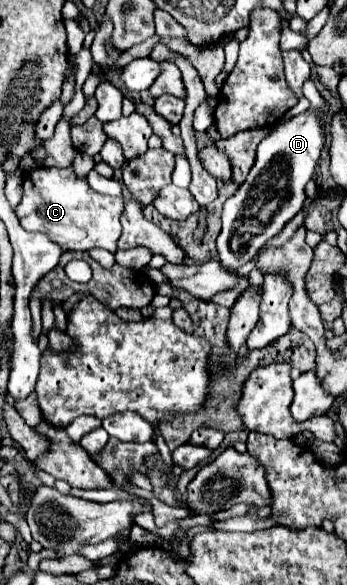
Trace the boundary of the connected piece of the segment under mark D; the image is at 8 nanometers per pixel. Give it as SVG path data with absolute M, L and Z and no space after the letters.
M307 109L301 115L285 119L277 127L271 127L269 135L259 143L255 165L245 183L239 185L235 195L223 205L223 229L217 237L217 259L221 265L227 265L225 269L237 271L253 259L259 249L305 207L305 185L313 177L325 147L325 133L319 115L321 109Z

